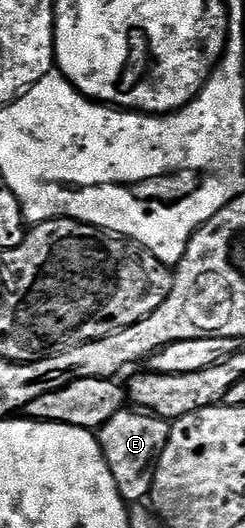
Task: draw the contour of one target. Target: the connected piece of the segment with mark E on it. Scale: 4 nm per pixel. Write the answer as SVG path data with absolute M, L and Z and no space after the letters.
M131 407L120 409L117 415L113 415L113 419L106 421L97 430L105 463L109 463L109 471L113 471L117 491L124 501L143 503L150 498L157 463L161 459L161 451L165 451L165 443L169 443L170 430L171 422L163 417L156 417L150 411L136 411Z

